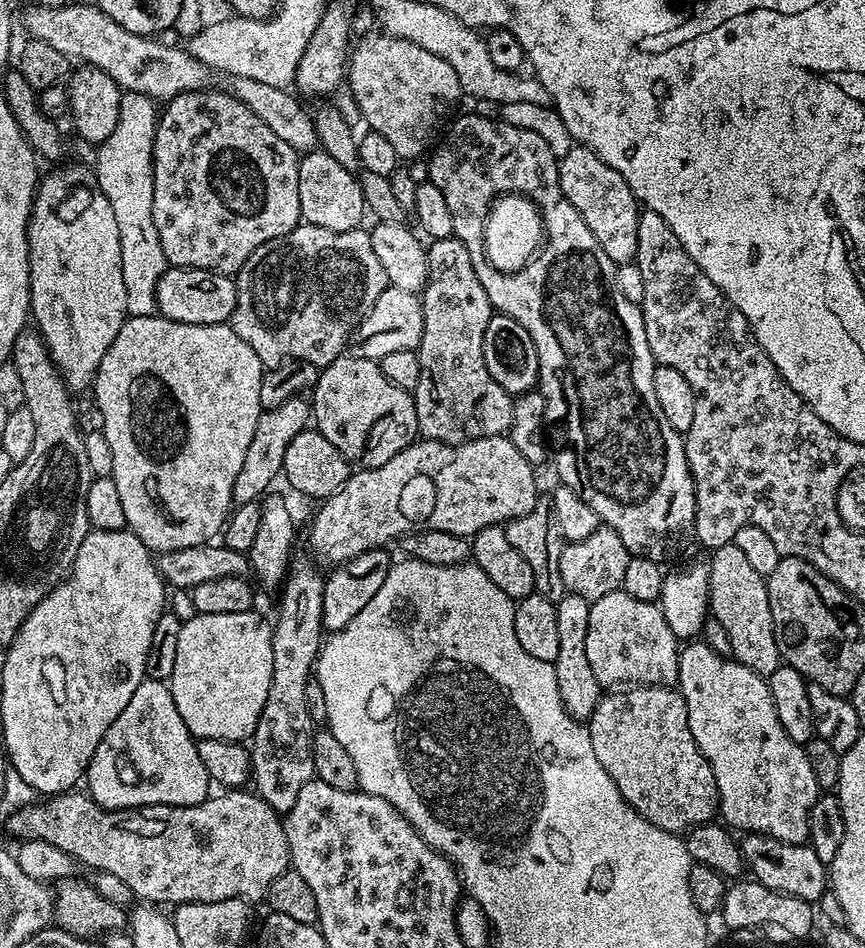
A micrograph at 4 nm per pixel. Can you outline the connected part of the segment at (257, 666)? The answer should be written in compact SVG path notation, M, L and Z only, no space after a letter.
M253 610L242 614L197 614L189 621L181 623L178 634L178 658L174 662L174 674L170 681L174 706L178 706L178 714L182 714L182 722L192 732L193 737L201 740L234 740L244 742L256 731L262 710L266 706L266 698L270 694L270 678L274 674L274 650L272 649L272 624L264 621Z

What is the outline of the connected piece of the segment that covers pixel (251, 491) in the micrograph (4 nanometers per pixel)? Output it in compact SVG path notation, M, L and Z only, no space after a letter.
M303 395L290 398L290 402L277 408L266 408L261 411L258 426L254 426L254 438L250 438L246 459L242 461L242 470L238 470L238 478L234 482L233 505L259 501L271 489L268 487L275 482L276 476L278 480L281 475L286 458L286 446L290 446L296 435L309 427L311 420L312 405Z

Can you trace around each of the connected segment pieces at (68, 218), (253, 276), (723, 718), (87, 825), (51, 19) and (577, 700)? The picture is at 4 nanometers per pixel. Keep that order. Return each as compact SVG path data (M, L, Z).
M76 164L50 173L45 180L43 177L32 204L32 217L28 220L30 316L65 386L76 394L83 388L84 391L91 389L102 357L110 350L110 342L118 338L118 330L129 317L122 280L118 221L114 218L114 206L110 206L106 194L93 180L91 171L83 172Z
M303 222L290 234L258 246L234 279L236 305L230 321L232 329L268 368L276 368L285 360L301 360L322 369L334 358L345 355L353 330L366 318L374 302L378 302L378 294L390 286L386 270L382 270L382 262L374 254L371 235L363 227L335 232Z
M688 642L680 650L678 691L686 702L690 734L694 734L698 750L714 770L714 782L720 795L718 812L721 817L724 815L723 823L732 830L741 828L744 834L757 832L778 838L783 844L805 843L808 839L808 815L822 789L816 783L814 770L810 770L807 751L794 743L786 730L782 730L767 679L754 674L754 670L742 666L737 660L721 656L708 644Z
M73 790L45 799L45 804L33 802L27 808L17 808L7 817L8 828L17 836L17 841L48 842L60 847L77 865L85 864L89 870L109 871L122 878L136 898L152 906L212 903L224 899L263 901L270 882L290 868L290 850L281 813L275 812L252 790L224 790L219 794L221 796L209 795L207 800L194 806L151 804L145 808L109 810L95 804L83 791Z
M73 2L70 6L42 6L37 3L33 8L28 8L24 12L24 24L28 27L28 36L34 40L44 40L46 46L54 46L69 61L81 62L83 65L93 68L101 68L124 92L138 92L146 95L155 102L167 102L176 96L181 96L184 92L203 92L211 89L212 84L218 79L217 73L207 64L192 57L187 50L176 44L166 44L161 39L151 36L139 36L130 34L114 18L107 16L101 8L96 7L95 3L80 4Z
M565 591L564 597L555 601L555 605L558 614L558 658L555 663L558 694L570 718L587 722L594 714L602 695L602 685L598 682L598 678L594 678L594 670L590 670L590 661L586 658L586 630L590 626L590 601L578 594Z

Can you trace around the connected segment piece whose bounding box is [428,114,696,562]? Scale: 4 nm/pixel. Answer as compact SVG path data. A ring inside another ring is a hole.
M475 114L458 117L457 120L453 122L452 129L450 129L449 132L445 134L444 141L442 141L436 149L434 148L435 147L431 149L431 152L433 151L432 156L430 152L430 159L428 160L428 178L430 183L432 183L434 186L438 186L438 190L442 190L442 198L446 198L446 206L450 209L452 235L458 237L458 239L462 242L462 246L466 246L466 250L470 254L470 262L474 262L474 274L478 274L478 282L482 282L482 290L486 290L486 298L490 298L493 309L495 309L495 311L501 316L509 316L510 318L514 318L514 322L522 322L522 326L526 326L526 330L530 334L530 338L534 338L534 350L538 350L538 366L540 367L538 388L544 397L544 406L547 415L551 417L551 419L553 416L553 418L556 420L564 420L561 422L561 424L554 425L553 428L551 425L550 428L550 448L554 453L554 460L556 456L556 472L558 475L560 475L559 483L565 488L573 488L574 491L576 491L576 493L579 494L582 498L582 502L586 502L586 506L590 506L594 509L594 514L598 514L601 525L613 528L618 536L622 538L622 542L626 542L626 550L632 553L633 556L641 556L642 558L650 558L651 560L659 560L661 562L667 562L667 560L674 559L675 556L678 555L679 552L687 546L688 539L690 541L693 539L696 530L696 480L694 477L692 477L692 471L690 470L688 459L686 458L686 450L684 449L685 437L681 435L681 433L676 432L674 430L674 426L670 426L670 422L666 422L666 414L662 414L662 406L658 406L658 397L654 395L654 370L656 369L657 363L656 359L652 357L650 342L646 342L646 326L644 325L644 313L642 311L641 305L635 304L634 302L626 302L625 296L622 295L622 290L618 290L618 282L616 281L616 270L618 265L616 265L616 263L613 262L613 260L610 258L606 258L606 250L602 250L602 246L598 246L598 238L594 238L594 234L590 234L590 226L586 226L586 222L582 222L582 214L578 214L578 210L574 210L574 206L572 203L570 203L570 201L568 201L566 194L561 193L560 186L554 186L554 182L552 182L552 180L554 180L554 165L558 163L558 159L554 154L554 151L550 150L550 146L547 145L547 142L541 137L541 135L534 134L534 132L531 130L519 129L518 126L508 125L506 121L502 120L501 118L478 116ZM520 152L538 152L538 154L540 154L538 158L542 158L542 160L540 160L540 164L550 164L550 196L544 196L544 192L542 192L542 196L540 196L540 198L542 198L542 202L535 204L544 223L544 235L546 239L543 241L543 245L540 250L536 253L535 256L532 257L531 260L528 261L528 264L525 265L524 268L520 268L511 274L505 274L503 272L500 272L498 269L493 268L491 262L488 261L487 257L485 256L484 224L487 222L488 209L491 207L493 201L496 200L498 196L507 193L522 194L522 186L532 186L532 188L536 188L536 186L538 186L538 182L536 182L536 180L538 180L538 168L534 168L534 174L530 172L530 176L534 176L534 178L530 178L532 182L526 182L526 176L522 176L522 174L520 174Z

